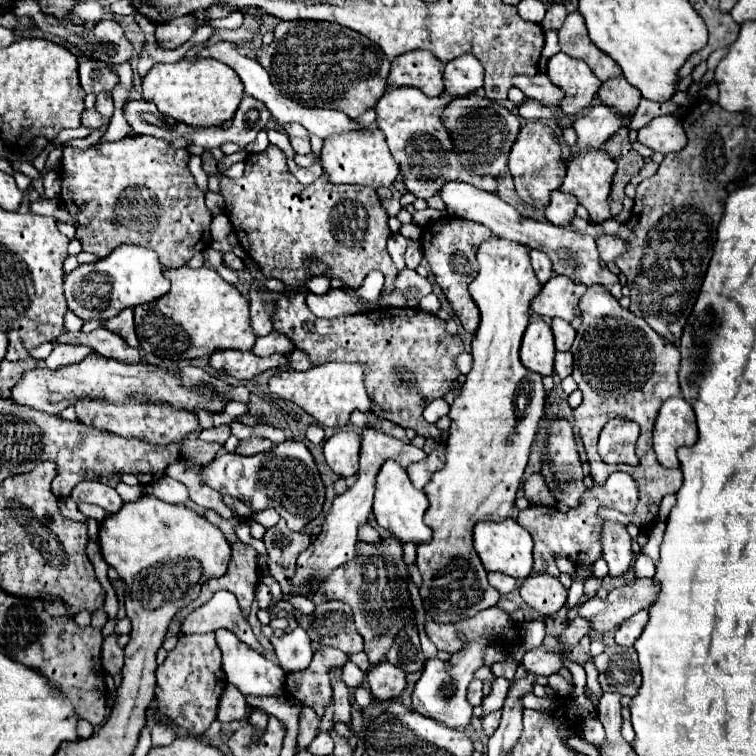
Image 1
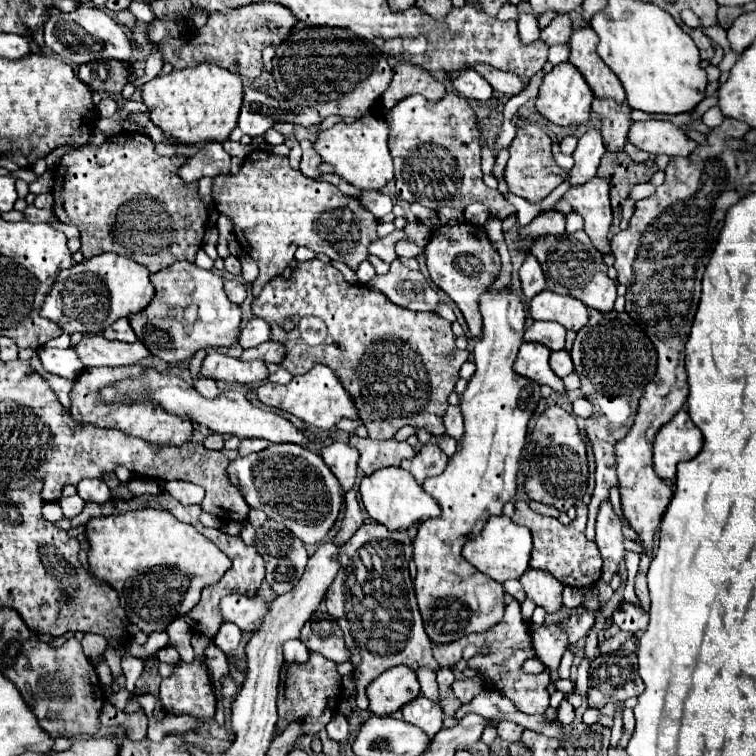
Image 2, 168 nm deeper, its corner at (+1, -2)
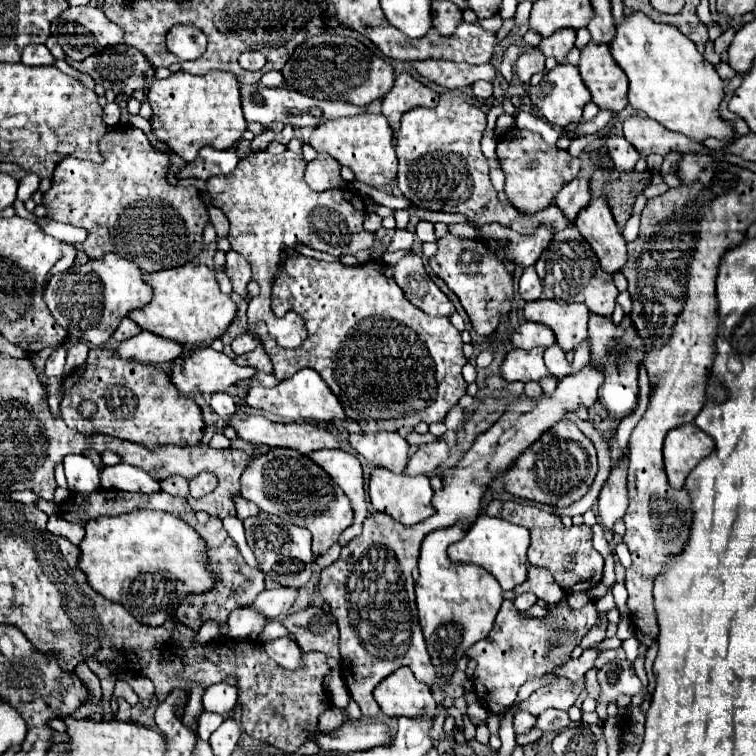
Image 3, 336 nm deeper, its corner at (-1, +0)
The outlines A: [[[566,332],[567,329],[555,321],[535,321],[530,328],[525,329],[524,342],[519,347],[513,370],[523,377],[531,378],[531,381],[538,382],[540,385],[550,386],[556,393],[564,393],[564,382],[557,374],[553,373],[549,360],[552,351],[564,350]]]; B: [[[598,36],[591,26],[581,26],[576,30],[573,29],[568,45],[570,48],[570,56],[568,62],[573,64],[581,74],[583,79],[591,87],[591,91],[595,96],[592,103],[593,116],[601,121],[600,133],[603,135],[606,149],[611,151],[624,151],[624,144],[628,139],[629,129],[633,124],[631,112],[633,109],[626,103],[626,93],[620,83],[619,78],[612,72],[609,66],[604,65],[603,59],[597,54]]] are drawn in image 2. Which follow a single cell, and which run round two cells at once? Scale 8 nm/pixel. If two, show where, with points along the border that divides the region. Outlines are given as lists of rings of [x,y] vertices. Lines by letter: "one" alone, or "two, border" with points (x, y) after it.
A: two, border (524, 341), (539, 341), (552, 350)
B: two, border (595, 97), (613, 97), (619, 102), (625, 102)

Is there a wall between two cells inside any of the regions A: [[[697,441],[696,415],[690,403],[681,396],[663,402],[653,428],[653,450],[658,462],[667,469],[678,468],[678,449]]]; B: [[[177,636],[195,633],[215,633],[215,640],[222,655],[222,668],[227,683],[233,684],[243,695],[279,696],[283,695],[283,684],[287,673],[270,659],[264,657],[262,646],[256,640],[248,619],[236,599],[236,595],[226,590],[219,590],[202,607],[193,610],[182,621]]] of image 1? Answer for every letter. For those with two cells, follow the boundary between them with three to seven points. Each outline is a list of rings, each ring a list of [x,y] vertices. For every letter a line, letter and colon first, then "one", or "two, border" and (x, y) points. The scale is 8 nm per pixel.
A: one
B: two, border (214, 632), (220, 628), (229, 629), (247, 645), (262, 654)

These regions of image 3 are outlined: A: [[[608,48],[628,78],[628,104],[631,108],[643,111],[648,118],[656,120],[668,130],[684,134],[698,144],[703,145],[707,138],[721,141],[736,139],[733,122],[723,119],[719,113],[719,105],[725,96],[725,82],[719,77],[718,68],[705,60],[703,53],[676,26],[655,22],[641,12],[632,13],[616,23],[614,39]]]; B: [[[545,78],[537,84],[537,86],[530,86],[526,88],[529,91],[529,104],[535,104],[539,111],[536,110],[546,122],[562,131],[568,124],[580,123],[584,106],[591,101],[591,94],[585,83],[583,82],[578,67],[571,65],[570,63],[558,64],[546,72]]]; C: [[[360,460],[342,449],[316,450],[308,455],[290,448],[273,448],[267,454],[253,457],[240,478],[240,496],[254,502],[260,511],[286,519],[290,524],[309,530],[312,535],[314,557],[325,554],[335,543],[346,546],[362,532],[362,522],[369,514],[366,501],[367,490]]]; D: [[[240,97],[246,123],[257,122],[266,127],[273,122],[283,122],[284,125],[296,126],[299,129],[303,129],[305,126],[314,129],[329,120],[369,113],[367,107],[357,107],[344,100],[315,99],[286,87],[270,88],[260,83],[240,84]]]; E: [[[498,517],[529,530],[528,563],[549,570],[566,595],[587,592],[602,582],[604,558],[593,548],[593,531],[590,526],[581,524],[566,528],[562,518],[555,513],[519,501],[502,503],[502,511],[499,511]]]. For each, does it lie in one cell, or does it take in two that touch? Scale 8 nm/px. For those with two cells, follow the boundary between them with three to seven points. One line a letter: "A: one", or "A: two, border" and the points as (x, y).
A: one
B: one
C: two, border (307, 456), (328, 474), (351, 502), (353, 521), (338, 536), (338, 542)
D: one
E: one

